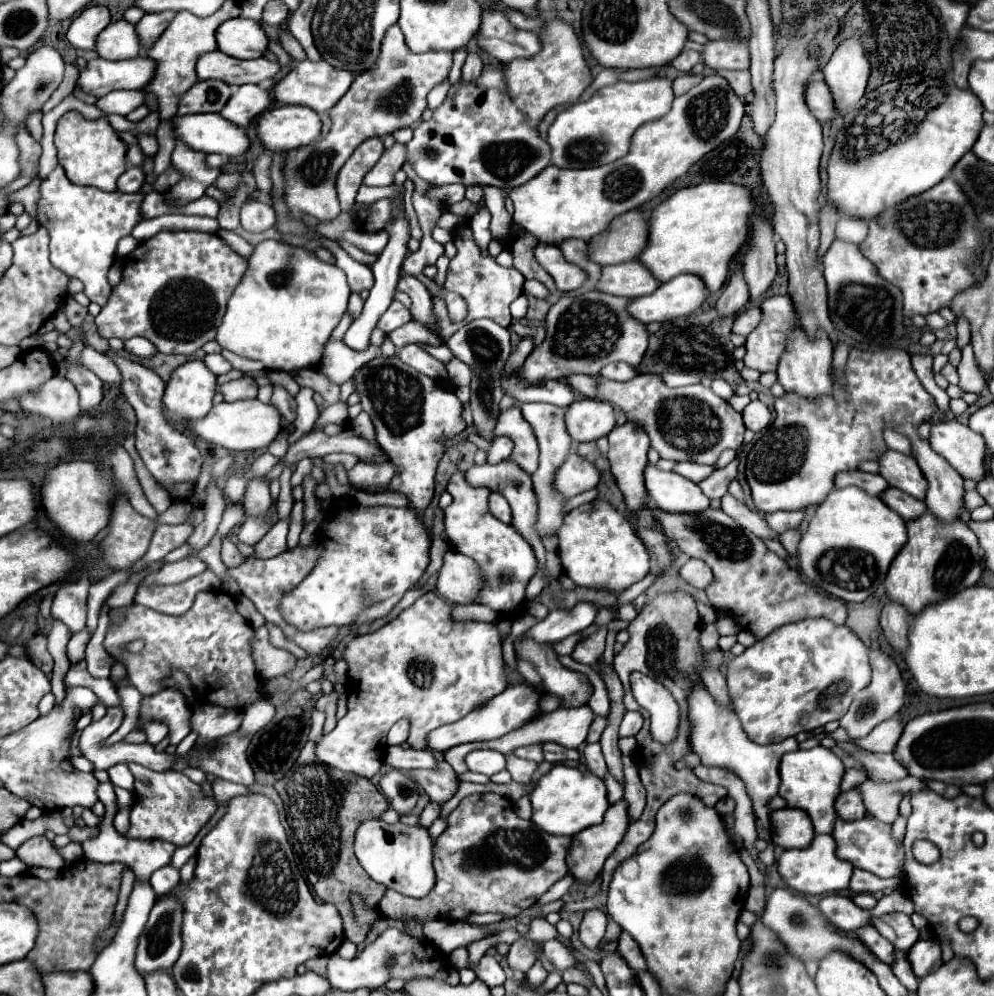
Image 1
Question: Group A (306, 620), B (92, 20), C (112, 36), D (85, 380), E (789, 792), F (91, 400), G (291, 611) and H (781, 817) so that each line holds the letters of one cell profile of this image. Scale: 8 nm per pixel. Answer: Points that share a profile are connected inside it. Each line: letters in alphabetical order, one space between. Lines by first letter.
A G
B
C
D F
E
H

